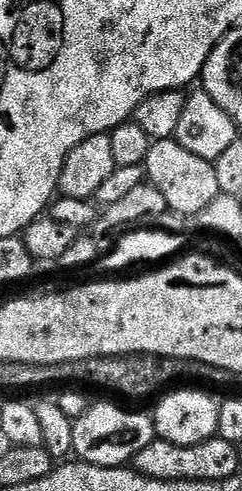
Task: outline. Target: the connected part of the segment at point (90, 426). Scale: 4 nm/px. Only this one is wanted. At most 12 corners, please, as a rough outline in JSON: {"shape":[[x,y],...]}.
{"shape":[[90,403],[73,422],[82,464],[126,467],[155,439],[152,415]]}

